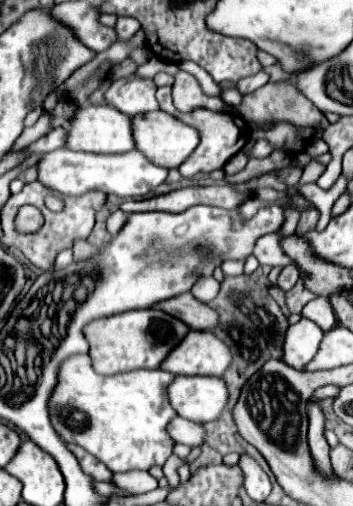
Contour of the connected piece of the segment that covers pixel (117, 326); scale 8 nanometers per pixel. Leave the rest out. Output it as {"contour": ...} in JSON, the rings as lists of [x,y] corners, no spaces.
{"contour":[[[158,309],[124,311],[112,317],[90,321],[84,327],[84,335],[90,345],[88,355],[92,359],[94,371],[100,375],[116,375],[136,369],[158,369],[162,359],[184,339],[186,333],[188,327],[180,319]]]}

